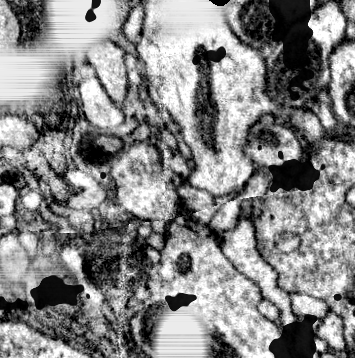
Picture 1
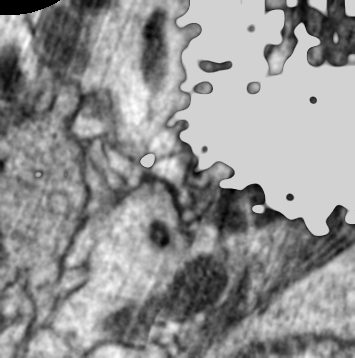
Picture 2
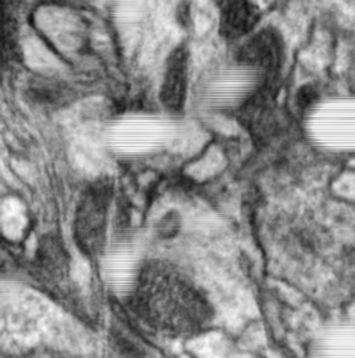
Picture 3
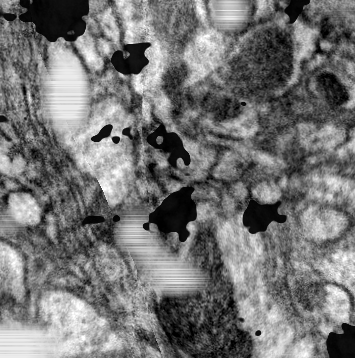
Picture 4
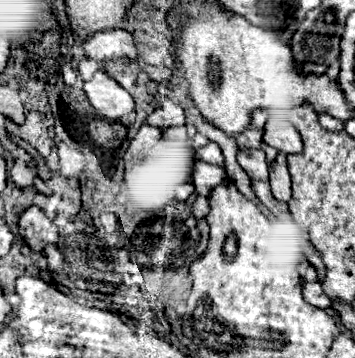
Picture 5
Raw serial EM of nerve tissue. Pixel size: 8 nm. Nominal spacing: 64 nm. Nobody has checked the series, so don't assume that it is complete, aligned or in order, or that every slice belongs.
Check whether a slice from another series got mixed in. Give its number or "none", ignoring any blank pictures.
none

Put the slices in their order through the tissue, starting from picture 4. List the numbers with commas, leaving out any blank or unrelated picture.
4, 3, 1, 2, 5

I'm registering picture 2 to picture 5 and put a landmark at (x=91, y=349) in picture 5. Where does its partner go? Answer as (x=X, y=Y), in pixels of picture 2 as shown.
(x=297, y=325)

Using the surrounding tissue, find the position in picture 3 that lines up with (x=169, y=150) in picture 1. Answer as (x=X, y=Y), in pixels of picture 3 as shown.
(x=132, y=104)

